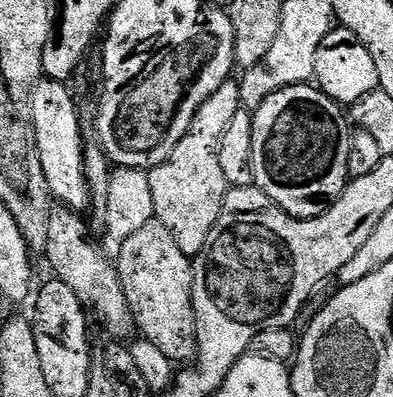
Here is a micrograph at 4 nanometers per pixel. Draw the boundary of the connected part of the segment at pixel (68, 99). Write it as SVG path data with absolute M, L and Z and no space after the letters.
M41 78L32 94L32 116L38 157L42 161L42 173L46 173L46 185L50 185L53 200L71 207L73 211L84 213L92 207L92 189L84 172L86 142L80 132L80 111L76 108L76 99L70 88L68 83Z

